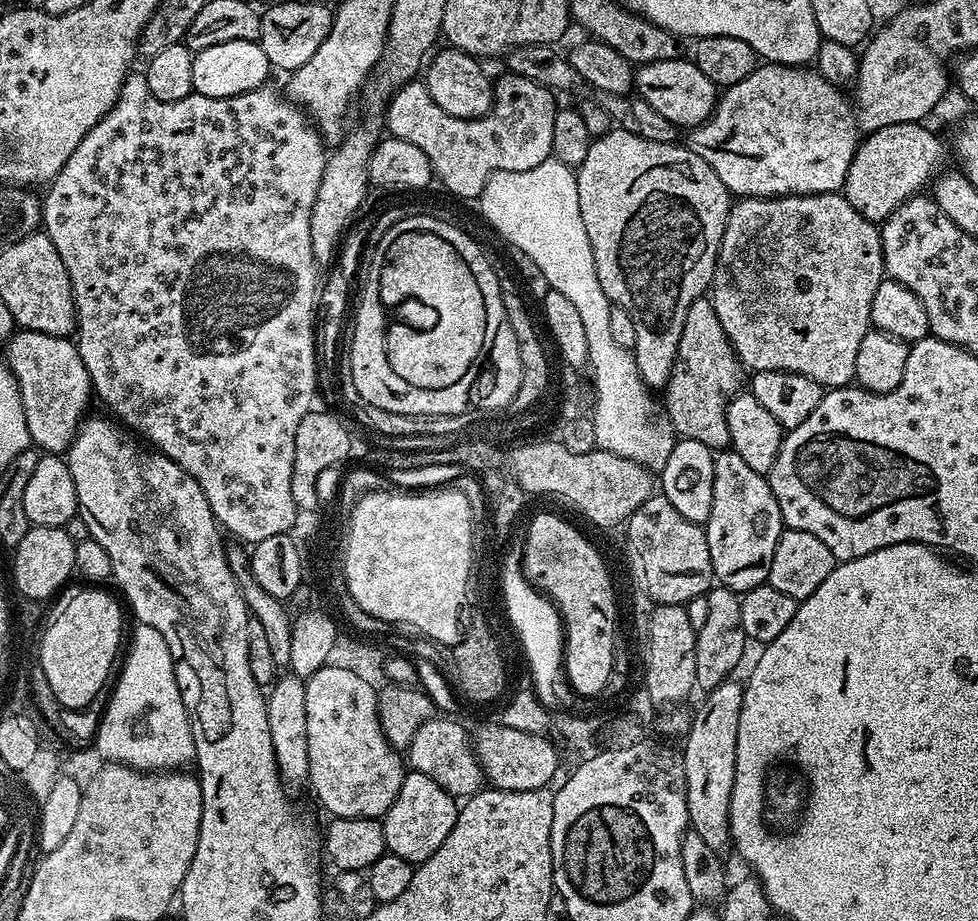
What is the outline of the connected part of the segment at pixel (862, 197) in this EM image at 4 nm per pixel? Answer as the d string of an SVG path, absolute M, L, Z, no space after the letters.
M924 122L887 124L861 139L850 170L846 170L842 195L871 224L879 225L891 212L898 210L902 202L921 195L941 171L946 144L928 126Z

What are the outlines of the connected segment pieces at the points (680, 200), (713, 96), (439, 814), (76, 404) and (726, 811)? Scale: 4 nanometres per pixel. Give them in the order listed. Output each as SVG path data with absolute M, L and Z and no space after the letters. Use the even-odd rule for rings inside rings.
M613 127L604 136L597 136L592 141L590 150L586 150L586 158L575 169L576 185L578 186L578 210L582 210L582 226L586 226L586 238L590 238L590 250L594 254L594 266L598 274L598 282L606 294L608 303L626 310L630 318L634 318L634 338L636 339L636 361L642 378L649 389L660 390L668 383L668 375L676 365L678 342L682 338L682 326L686 322L686 314L696 300L701 299L711 289L712 275L716 269L716 259L720 253L722 234L726 230L728 211L734 200L728 187L710 170L710 166L691 147L680 145L680 142L650 142L646 138L638 138L638 134L630 134L625 128Z
M691 58L639 65L634 72L634 92L641 100L654 106L662 118L670 118L670 122L680 130L691 130L707 122L718 99L716 84L698 70L696 61Z
M409 771L398 790L398 798L394 798L390 810L382 817L385 849L413 866L426 862L426 858L430 858L434 850L446 842L450 830L454 830L457 811L457 797L442 790L434 778L426 778L426 774L421 772Z
M16 330L3 352L3 359L18 382L22 410L26 414L26 430L30 430L32 444L44 454L67 453L89 411L88 396L93 395L92 379L75 343L67 336Z
M736 678L723 680L714 690L710 690L700 704L700 709L690 716L690 727L683 737L682 759L686 770L686 806L688 807L688 823L691 831L702 834L706 846L718 853L729 847L730 833L728 819L730 818L730 798L734 790L734 766L738 750L738 718L742 714L744 701L744 684Z

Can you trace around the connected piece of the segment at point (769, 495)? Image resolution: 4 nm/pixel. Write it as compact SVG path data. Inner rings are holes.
M731 450L717 451L715 457L714 506L710 506L710 518L704 528L706 542L710 546L712 574L723 587L743 594L767 581L770 562L774 562L774 546L778 546L778 538L785 529L784 519L765 473L750 470L749 464Z

